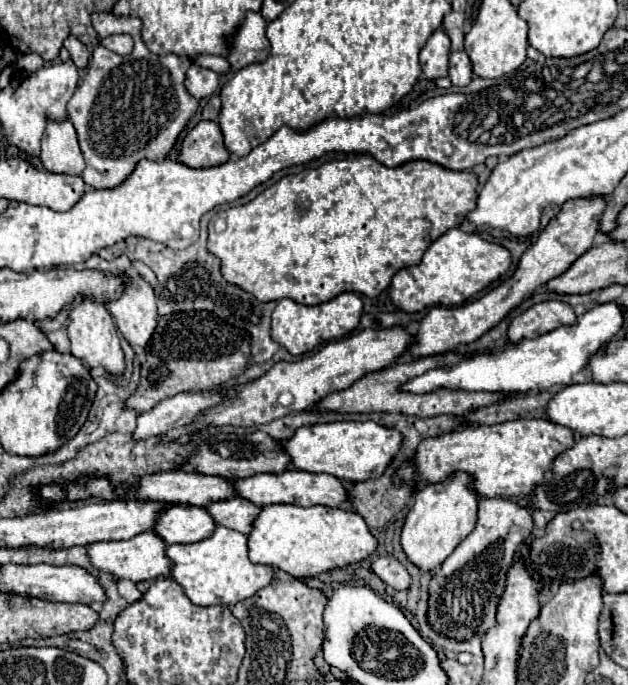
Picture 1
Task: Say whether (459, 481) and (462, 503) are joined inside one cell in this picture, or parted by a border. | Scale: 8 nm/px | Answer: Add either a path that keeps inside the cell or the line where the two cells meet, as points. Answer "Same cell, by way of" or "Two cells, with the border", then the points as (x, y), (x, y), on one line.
Same cell, by way of (458, 492)

